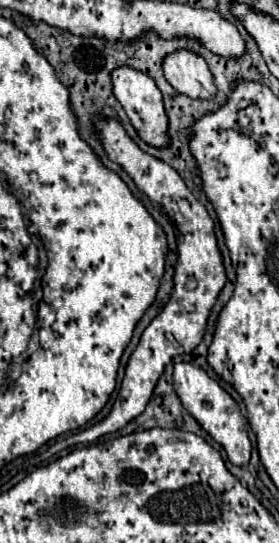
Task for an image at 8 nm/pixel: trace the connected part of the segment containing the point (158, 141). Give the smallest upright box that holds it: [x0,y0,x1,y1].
[111,66,169,148]

